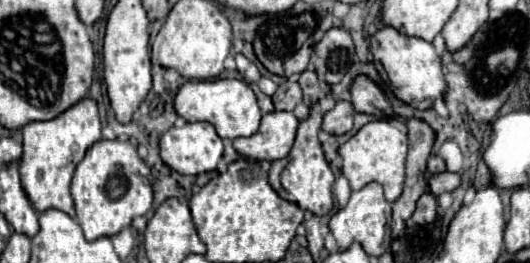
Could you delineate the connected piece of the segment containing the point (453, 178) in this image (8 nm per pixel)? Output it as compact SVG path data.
M445 171L445 173L439 173L439 175L433 175L429 179L429 189L431 193L437 197L445 191L453 191L461 185L461 175L459 173L451 173L451 171Z

